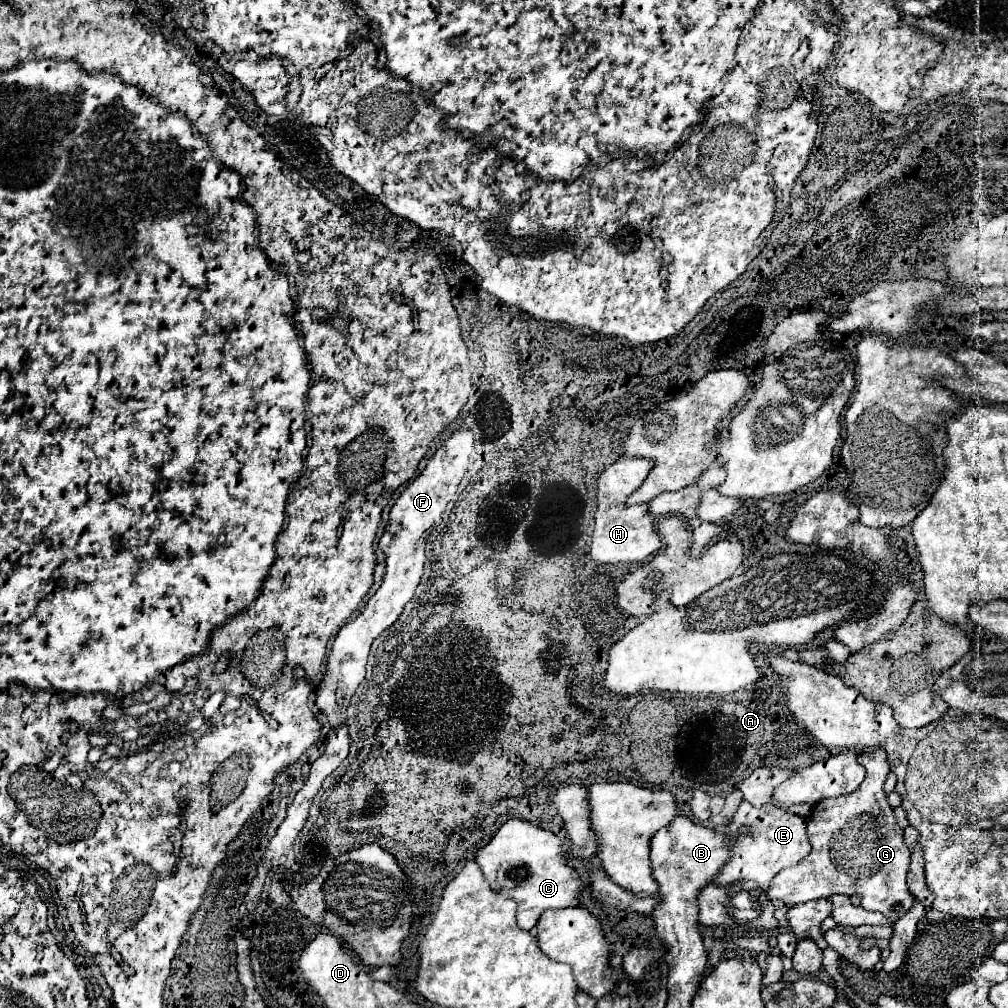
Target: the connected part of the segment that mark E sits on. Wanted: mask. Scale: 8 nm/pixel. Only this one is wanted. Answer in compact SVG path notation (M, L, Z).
M742 801L742 805L738 807L734 819L728 825L728 833L734 839L734 855L722 867L722 871L718 873L718 877L714 879L720 885L728 885L728 883L734 883L734 881L740 881L740 879L752 879L762 889L768 889L772 877L778 871L782 871L788 865L796 865L798 861L802 861L810 853L810 841L808 841L808 835L806 835L806 819L800 817L800 815L788 813L788 811L784 811L784 809L780 809L780 807L772 805L772 803L768 803L764 807L754 807L748 801Z

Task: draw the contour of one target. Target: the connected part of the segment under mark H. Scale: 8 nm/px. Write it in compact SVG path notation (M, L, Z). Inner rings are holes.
M620 457L598 477L598 509L596 509L596 525L592 533L590 555L604 561L622 559L622 561L642 561L650 557L648 543L654 545L656 551L662 551L662 539L656 533L656 519L650 515L648 505L628 507L626 499L648 477L648 471L654 467L652 459L644 457Z

